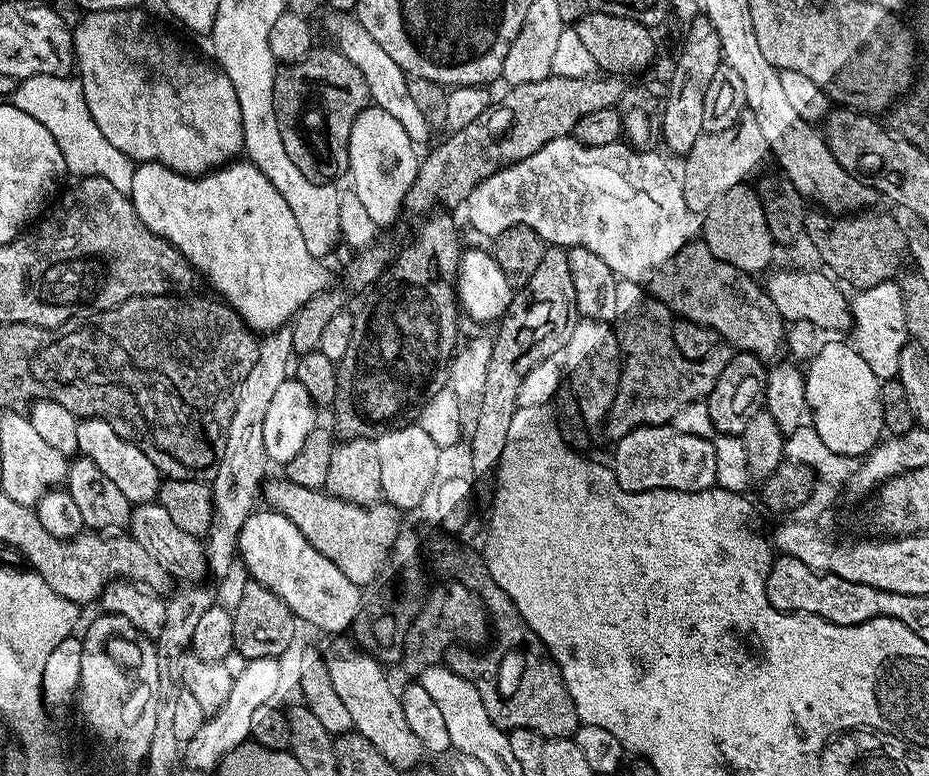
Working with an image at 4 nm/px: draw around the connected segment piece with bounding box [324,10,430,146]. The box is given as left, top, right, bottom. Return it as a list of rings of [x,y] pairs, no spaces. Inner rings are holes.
[[[332,10],[327,14],[329,16],[324,20],[324,28],[336,39],[334,44],[339,52],[346,58],[350,58],[350,62],[354,62],[358,70],[362,70],[362,78],[366,78],[371,103],[377,108],[386,110],[386,114],[391,114],[402,125],[402,130],[406,130],[413,145],[421,146],[420,144],[424,143],[427,145],[428,135],[430,135],[428,123],[418,111],[418,105],[410,98],[409,77],[400,69],[398,62],[394,62],[394,58],[390,58],[390,54],[386,54],[386,50],[382,50],[382,46],[378,46],[374,38],[370,38],[370,30],[366,30],[366,26],[362,26],[362,22],[357,20],[352,12]]]

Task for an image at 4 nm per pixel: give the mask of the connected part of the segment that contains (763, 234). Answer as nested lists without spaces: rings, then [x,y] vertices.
[[[751,187],[730,189],[722,199],[707,209],[704,218],[703,243],[707,244],[714,255],[722,258],[722,262],[749,274],[757,274],[756,272],[760,271],[763,273],[769,267],[767,264],[772,260],[774,245],[770,230],[766,230],[762,206]]]

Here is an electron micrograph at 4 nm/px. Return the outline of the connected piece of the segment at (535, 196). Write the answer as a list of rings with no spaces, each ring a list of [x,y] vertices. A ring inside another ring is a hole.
[[[571,135],[563,136],[546,146],[542,146],[542,150],[530,154],[530,158],[522,158],[516,164],[501,166],[491,172],[486,179],[478,181],[470,190],[466,201],[468,220],[472,223],[474,231],[481,232],[482,235],[488,236],[487,238],[495,238],[498,234],[502,234],[502,230],[506,230],[514,224],[524,224],[530,230],[538,233],[549,245],[559,246],[565,250],[572,247],[586,247],[588,250],[592,250],[610,266],[613,274],[621,280],[647,281],[657,268],[660,268],[678,250],[682,250],[682,246],[689,243],[690,240],[690,236],[688,236],[690,213],[686,206],[683,187],[678,183],[677,177],[676,180],[672,177],[667,162],[658,153],[652,151],[637,150],[624,142],[617,142],[610,146],[598,146],[597,148],[583,148],[577,140],[572,139]]]

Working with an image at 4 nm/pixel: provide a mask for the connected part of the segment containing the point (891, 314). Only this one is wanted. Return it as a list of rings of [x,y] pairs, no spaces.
[[[891,279],[883,280],[880,284],[871,286],[870,289],[857,291],[851,297],[850,303],[852,313],[850,343],[853,349],[862,358],[862,362],[866,362],[870,370],[874,370],[877,380],[895,381],[898,358],[902,354],[904,345],[910,340],[906,330],[906,310],[902,310],[899,283]]]

